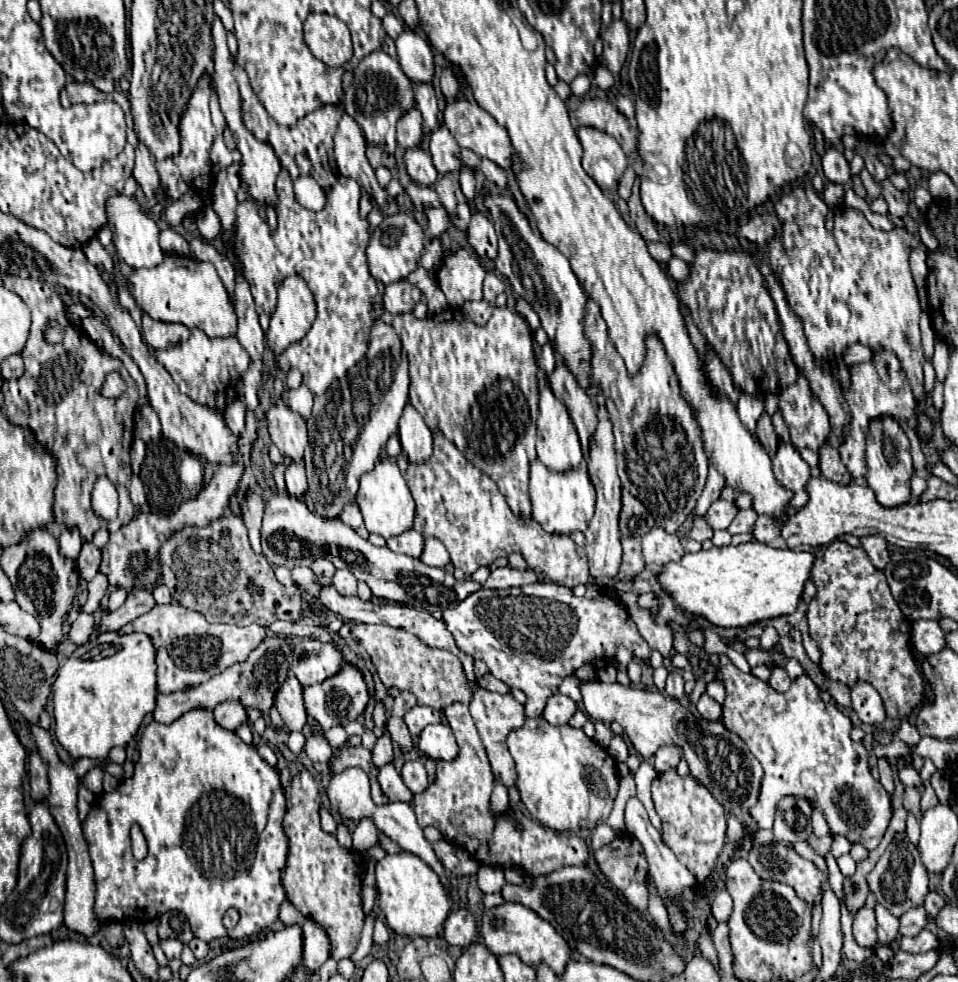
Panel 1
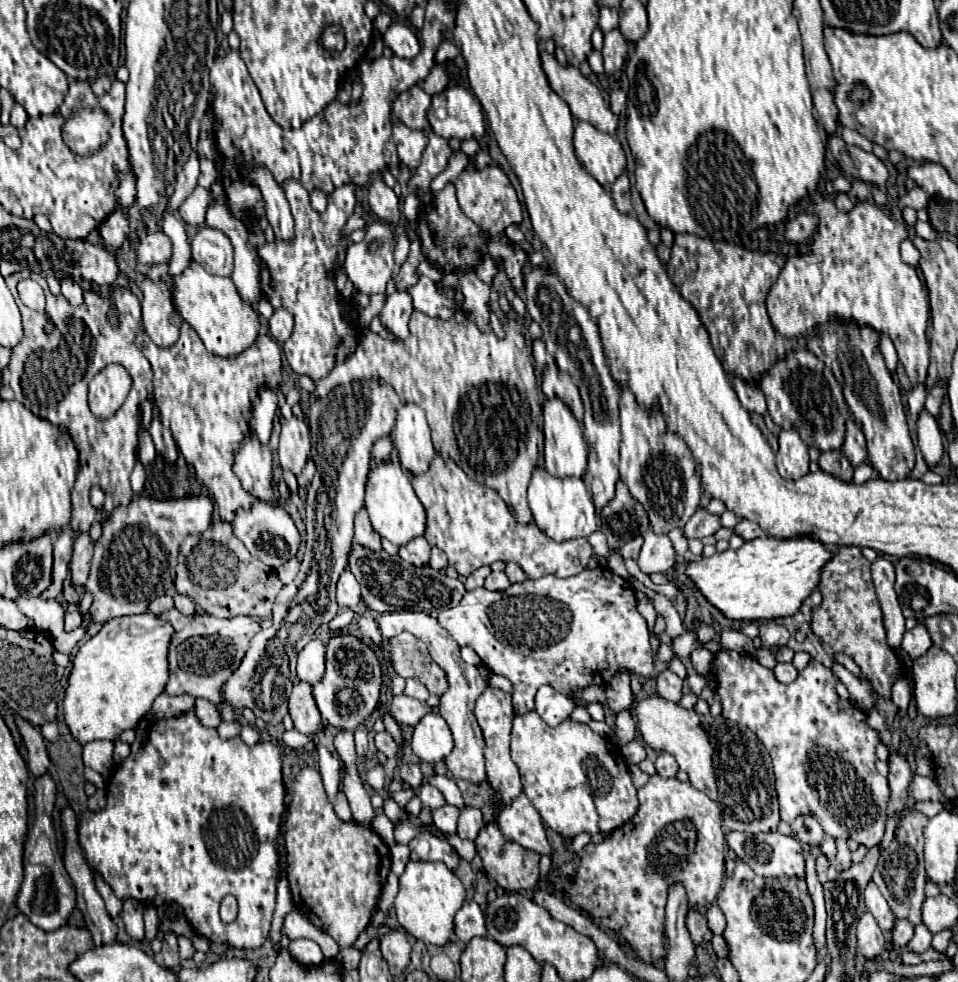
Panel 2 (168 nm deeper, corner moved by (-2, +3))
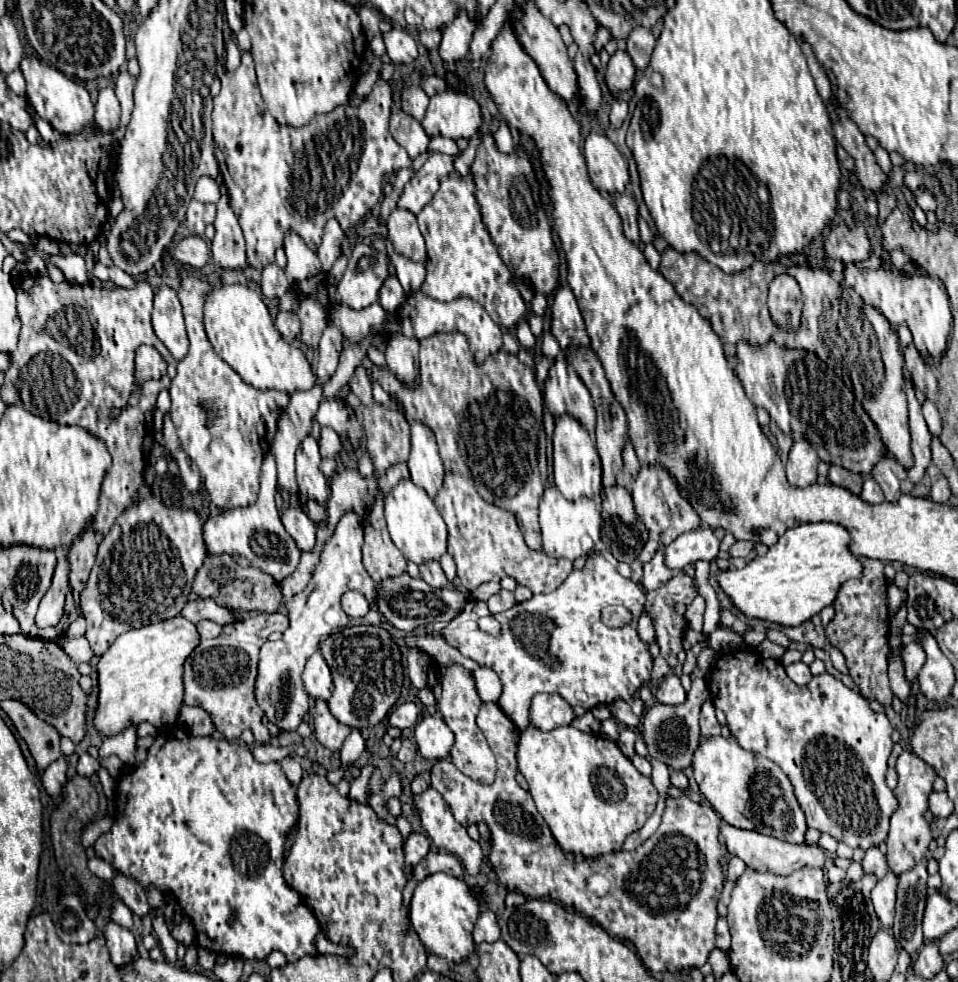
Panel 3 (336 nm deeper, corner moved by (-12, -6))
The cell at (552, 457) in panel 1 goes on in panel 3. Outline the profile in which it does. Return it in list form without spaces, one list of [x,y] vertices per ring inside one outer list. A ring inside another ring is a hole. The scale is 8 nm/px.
[[[561,416],[555,420],[555,436],[553,436],[553,476],[559,492],[569,498],[593,498],[601,492],[601,460],[595,444],[591,442],[587,430],[571,416]]]

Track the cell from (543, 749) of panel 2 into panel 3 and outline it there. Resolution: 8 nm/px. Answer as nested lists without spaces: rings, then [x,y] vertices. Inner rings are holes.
[[[529,726],[521,732],[517,760],[539,814],[565,852],[585,858],[617,852],[625,838],[637,832],[657,806],[657,790],[651,778],[639,774],[615,742],[595,738],[573,726],[561,726],[551,732]]]

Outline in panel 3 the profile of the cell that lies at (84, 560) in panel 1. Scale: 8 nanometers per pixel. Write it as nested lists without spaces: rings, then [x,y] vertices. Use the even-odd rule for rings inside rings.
[[[87,528],[81,536],[75,538],[73,546],[69,548],[67,554],[67,562],[69,562],[69,586],[73,592],[81,592],[85,588],[85,582],[89,578],[91,566],[95,562],[97,556],[97,540],[95,540],[95,532],[91,528]]]

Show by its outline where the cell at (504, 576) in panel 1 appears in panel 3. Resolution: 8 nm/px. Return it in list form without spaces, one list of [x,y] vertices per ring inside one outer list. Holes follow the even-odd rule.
[[[501,590],[499,594],[495,594],[495,596],[491,596],[491,598],[487,600],[487,606],[489,606],[491,614],[505,612],[505,610],[513,608],[515,604],[517,604],[517,602],[515,602],[515,596],[513,596],[513,592],[507,592],[507,590]]]

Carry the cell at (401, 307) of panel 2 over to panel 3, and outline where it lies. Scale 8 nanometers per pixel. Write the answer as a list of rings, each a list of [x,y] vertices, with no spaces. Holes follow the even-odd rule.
[[[391,334],[387,340],[387,368],[395,378],[401,378],[405,386],[413,386],[417,382],[417,358],[419,358],[419,342],[407,338],[403,334]]]

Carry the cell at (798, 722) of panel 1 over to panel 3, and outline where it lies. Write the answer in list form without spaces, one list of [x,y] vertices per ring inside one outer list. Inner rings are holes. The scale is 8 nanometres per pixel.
[[[757,650],[723,652],[709,672],[707,688],[715,708],[725,712],[727,726],[739,746],[773,760],[789,776],[809,828],[827,832],[837,840],[847,842],[851,848],[863,850],[869,850],[887,838],[889,818],[897,808],[897,798],[885,784],[887,758],[893,748],[893,728],[885,714],[871,710],[867,698],[827,672],[813,676],[805,686],[797,686],[789,680],[785,668],[777,660],[763,658]]]

